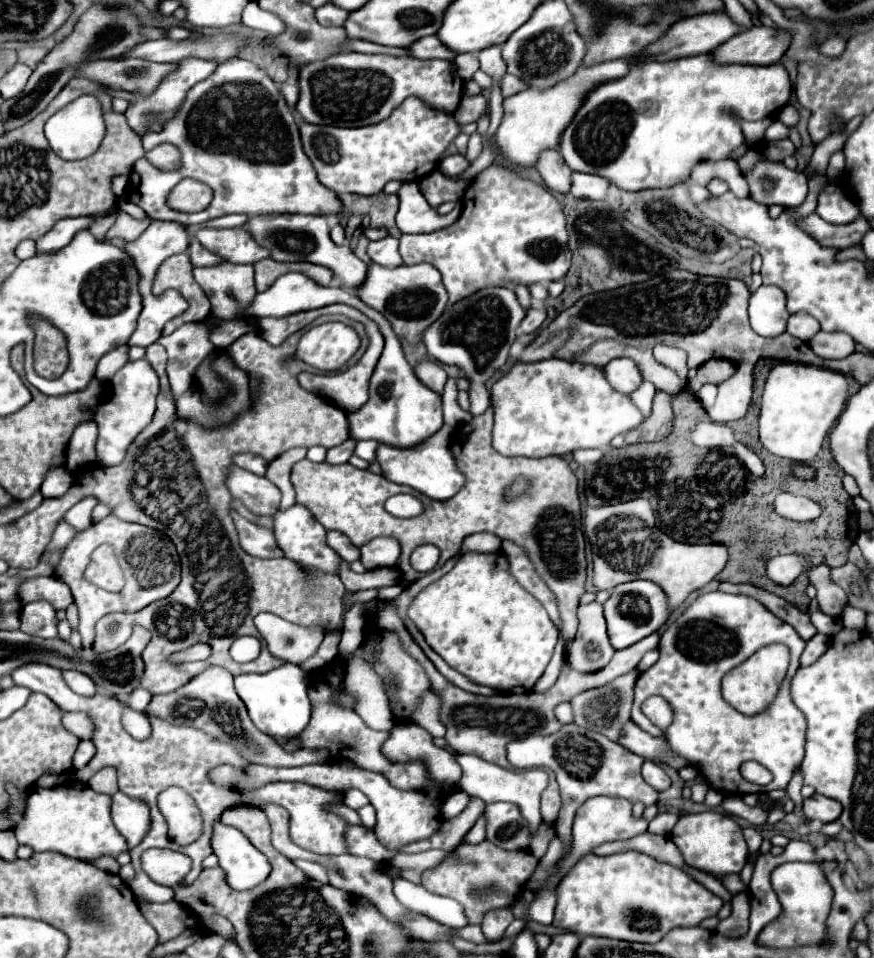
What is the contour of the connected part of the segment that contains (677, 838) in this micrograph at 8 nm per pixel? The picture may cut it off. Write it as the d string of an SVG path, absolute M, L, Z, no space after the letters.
M702 812L702 814L686 814L681 817L672 830L671 840L680 846L680 852L688 866L708 872L714 878L722 880L728 874L740 874L748 860L748 846L742 836L742 828L726 814L718 812Z

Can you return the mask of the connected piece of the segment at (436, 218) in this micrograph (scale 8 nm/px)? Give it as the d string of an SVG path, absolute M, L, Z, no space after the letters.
M402 184L398 190L400 196L400 210L396 216L396 224L400 228L402 234L414 234L414 232L422 232L422 230L438 230L444 226L450 226L458 216L462 206L456 204L456 208L446 214L440 216L436 214L436 210L432 210L424 196L418 190L418 184Z

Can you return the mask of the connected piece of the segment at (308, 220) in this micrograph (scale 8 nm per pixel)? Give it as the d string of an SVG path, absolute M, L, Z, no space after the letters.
M250 216L242 226L242 230L248 230L248 234L256 240L256 244L268 248L272 260L276 262L308 260L312 264L326 266L334 272L334 276L340 276L344 284L350 288L360 286L368 272L368 266L354 256L350 246L336 246L330 240L328 216Z

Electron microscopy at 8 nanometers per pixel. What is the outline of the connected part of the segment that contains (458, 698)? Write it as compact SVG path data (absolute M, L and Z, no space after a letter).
M393 605L387 606L376 616L376 623L381 630L392 630L400 634L400 640L406 648L406 652L410 652L410 656L414 656L426 670L430 682L432 682L432 690L442 698L442 712L440 718L446 726L446 740L450 742L452 750L460 752L460 754L476 754L480 758L484 758L486 762L498 764L502 768L510 768L510 762L506 758L506 744L516 740L516 738L524 738L524 736L548 736L554 734L562 728L562 724L556 720L554 716L554 708L560 702L568 702L572 696L586 692L590 688L598 688L604 686L608 682L612 682L616 676L622 676L626 672L630 672L632 668L638 666L638 662L642 660L642 656L648 650L658 648L658 634L650 634L648 638L636 642L630 648L618 650L614 654L614 658L610 660L608 666L604 666L600 672L592 672L592 674L584 674L584 672L576 672L574 668L570 668L568 664L564 664L558 682L538 694L538 692L528 692L528 694L494 694L494 696L478 696L472 692L464 692L460 688L456 688L452 682L448 682L438 670L436 666L426 658L426 654L420 650L420 646L414 642L414 638L410 636L410 632L406 630L402 619L397 615Z

